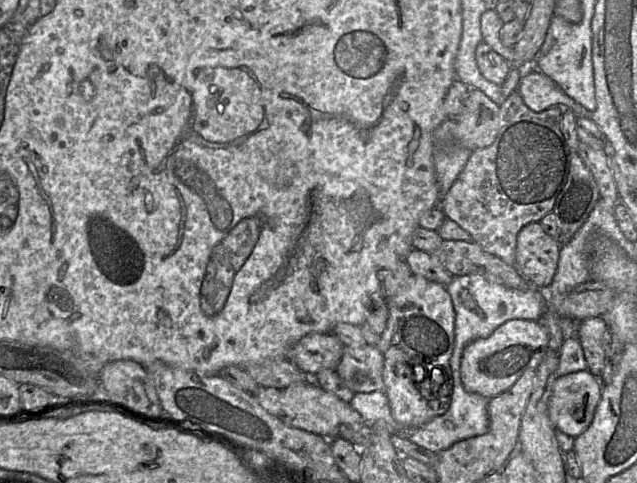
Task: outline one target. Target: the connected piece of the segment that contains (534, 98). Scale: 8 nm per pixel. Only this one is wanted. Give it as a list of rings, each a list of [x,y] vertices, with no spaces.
[[[536,68],[524,72],[517,90],[526,105],[535,112],[558,105],[573,110],[578,117],[591,116],[581,104],[566,95],[556,82]]]

